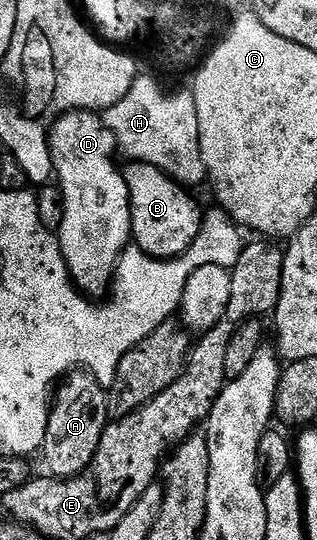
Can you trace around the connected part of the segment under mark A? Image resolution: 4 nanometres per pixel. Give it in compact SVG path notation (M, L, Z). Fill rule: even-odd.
M74 369L60 380L51 399L45 439L39 452L40 458L45 458L45 467L49 470L46 472L52 478L70 479L83 473L91 463L91 457L99 447L99 437L103 437L105 424L110 422L106 394L106 388L100 381L84 369Z

